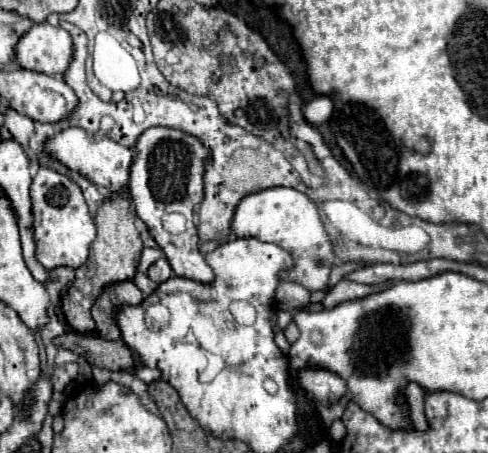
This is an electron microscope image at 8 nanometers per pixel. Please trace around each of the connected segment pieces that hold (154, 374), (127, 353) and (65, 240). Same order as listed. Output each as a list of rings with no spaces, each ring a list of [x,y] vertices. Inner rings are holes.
[[[139,366],[139,368],[133,370],[131,374],[133,374],[135,378],[139,378],[141,382],[145,382],[145,384],[149,384],[149,382],[153,382],[153,380],[159,378],[159,370],[153,370],[153,368],[147,368],[147,366]]]
[[[65,332],[65,334],[57,336],[53,342],[55,342],[55,346],[61,346],[75,354],[87,354],[87,360],[99,368],[129,372],[135,366],[133,358],[131,358],[131,350],[121,340],[111,342],[111,340],[95,338],[89,334]]]
[[[39,168],[31,182],[31,212],[33,212],[33,234],[35,234],[35,254],[45,270],[55,270],[59,266],[81,268],[87,262],[89,246],[95,240],[95,224],[89,216],[87,204],[77,184],[67,176]]]

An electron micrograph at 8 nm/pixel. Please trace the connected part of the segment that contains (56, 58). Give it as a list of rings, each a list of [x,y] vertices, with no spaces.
[[[47,22],[33,24],[25,32],[15,50],[15,64],[25,70],[43,74],[63,74],[71,62],[73,44],[71,36]]]

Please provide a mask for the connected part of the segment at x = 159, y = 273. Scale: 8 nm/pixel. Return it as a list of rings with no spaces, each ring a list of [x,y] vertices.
[[[159,258],[157,262],[153,262],[153,264],[149,266],[147,274],[149,274],[149,278],[151,278],[153,282],[159,284],[159,282],[167,280],[167,278],[173,274],[173,270],[171,270],[171,266],[169,266],[169,262],[167,262],[165,258]]]

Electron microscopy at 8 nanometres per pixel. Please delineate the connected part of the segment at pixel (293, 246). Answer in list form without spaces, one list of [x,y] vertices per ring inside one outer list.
[[[279,186],[279,188],[269,188],[245,196],[237,206],[231,230],[239,238],[253,236],[263,242],[273,242],[285,248],[287,252],[291,252],[295,266],[293,270],[281,272],[281,280],[293,280],[309,290],[327,290],[329,270],[335,254],[327,238],[327,232],[321,224],[317,206],[303,192]]]

